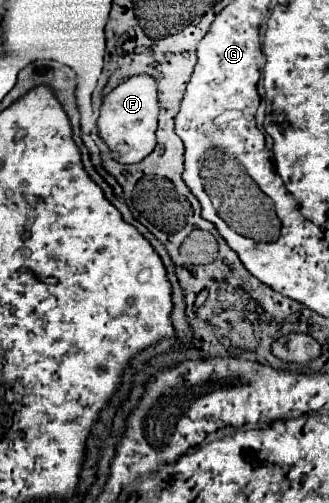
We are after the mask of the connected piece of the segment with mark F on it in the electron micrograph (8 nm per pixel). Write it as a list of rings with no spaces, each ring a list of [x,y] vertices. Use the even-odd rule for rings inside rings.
[[[138,74],[124,80],[104,98],[98,116],[98,136],[108,144],[116,162],[136,164],[154,150],[158,110],[160,108],[158,108],[156,82],[146,74]]]

